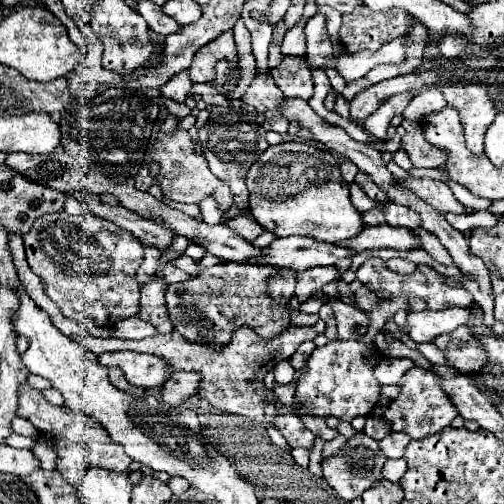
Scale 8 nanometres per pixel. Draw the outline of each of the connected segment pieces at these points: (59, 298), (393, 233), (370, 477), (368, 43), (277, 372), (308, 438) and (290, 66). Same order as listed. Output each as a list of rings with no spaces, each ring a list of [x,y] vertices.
[[[64,211],[58,215],[42,215],[38,223],[24,235],[24,247],[30,269],[42,279],[44,293],[58,305],[60,313],[76,323],[82,319],[94,319],[98,327],[114,327],[114,323],[138,315],[138,299],[140,299],[140,285],[136,281],[136,271],[144,259],[144,249],[140,241],[120,229],[118,225],[92,215],[90,211],[72,217]]]
[[[364,225],[362,233],[356,235],[354,239],[348,239],[342,243],[352,251],[352,255],[364,251],[364,249],[382,249],[382,247],[392,247],[392,249],[414,249],[420,245],[420,237],[416,237],[410,229],[406,227],[392,227],[392,225]]]
[[[360,433],[360,435],[354,435],[352,439],[348,439],[348,445],[340,455],[336,455],[328,461],[322,461],[322,471],[324,471],[326,483],[338,493],[338,497],[344,501],[352,501],[382,479],[384,461],[386,461],[386,457],[378,449],[378,441],[368,437],[366,433]]]
[[[362,5],[358,11],[342,15],[340,41],[348,51],[376,51],[384,43],[402,37],[413,21],[413,17],[402,9],[374,12]]]
[[[284,359],[274,367],[274,385],[288,385],[294,379],[294,367],[290,365],[290,359]]]
[[[282,411],[276,413],[276,419],[274,419],[274,427],[280,429],[280,433],[286,437],[288,445],[294,449],[294,447],[304,447],[304,449],[312,449],[314,447],[314,441],[316,441],[316,435],[312,431],[308,431],[304,427],[304,423],[300,423],[298,417],[294,415],[284,415]]]
[[[284,57],[284,61],[270,71],[270,75],[286,97],[294,95],[308,101],[314,95],[312,71],[306,67],[302,57]]]

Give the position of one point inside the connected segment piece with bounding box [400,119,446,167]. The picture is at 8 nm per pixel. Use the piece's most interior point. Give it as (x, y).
(421, 154)

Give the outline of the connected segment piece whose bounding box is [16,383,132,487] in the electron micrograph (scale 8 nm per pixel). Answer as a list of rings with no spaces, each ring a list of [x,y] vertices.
[[[22,383],[18,387],[18,409],[16,415],[22,419],[28,419],[40,433],[54,433],[58,437],[58,463],[56,469],[64,475],[66,481],[70,481],[70,485],[78,487],[78,483],[82,481],[86,469],[90,465],[94,467],[104,467],[116,473],[126,473],[128,465],[132,463],[132,459],[122,451],[122,445],[112,443],[112,439],[108,437],[106,429],[100,427],[100,423],[86,423],[86,421],[94,421],[84,413],[72,411],[66,405],[52,405],[44,399],[44,395],[38,389],[32,389],[28,383]]]

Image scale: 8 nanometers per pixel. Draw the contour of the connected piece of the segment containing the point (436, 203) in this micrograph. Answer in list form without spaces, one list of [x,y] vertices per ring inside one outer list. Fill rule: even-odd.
[[[406,177],[396,179],[402,187],[410,189],[418,199],[426,201],[438,211],[450,211],[450,213],[466,213],[466,207],[456,201],[450,187],[436,179],[418,179],[418,177]]]

